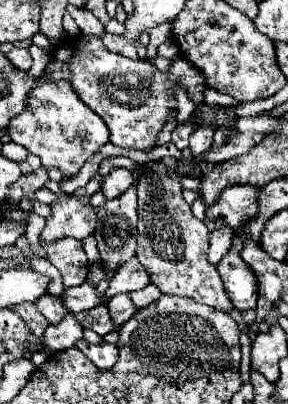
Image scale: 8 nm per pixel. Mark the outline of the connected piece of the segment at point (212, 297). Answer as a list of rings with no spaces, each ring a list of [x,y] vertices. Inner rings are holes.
[[[152,160],[148,162],[150,168],[142,170],[138,176],[138,248],[136,248],[136,256],[138,260],[144,264],[144,268],[150,274],[152,284],[158,286],[158,290],[162,294],[176,294],[176,296],[188,296],[194,298],[196,302],[208,304],[212,308],[218,308],[222,312],[230,312],[232,304],[224,292],[222,280],[216,272],[216,268],[212,268],[212,264],[206,262],[206,252],[208,252],[208,228],[204,226],[204,222],[200,222],[190,206],[186,204],[184,196],[182,196],[182,184],[178,176],[170,176],[168,174],[168,166],[162,164],[160,160]]]

